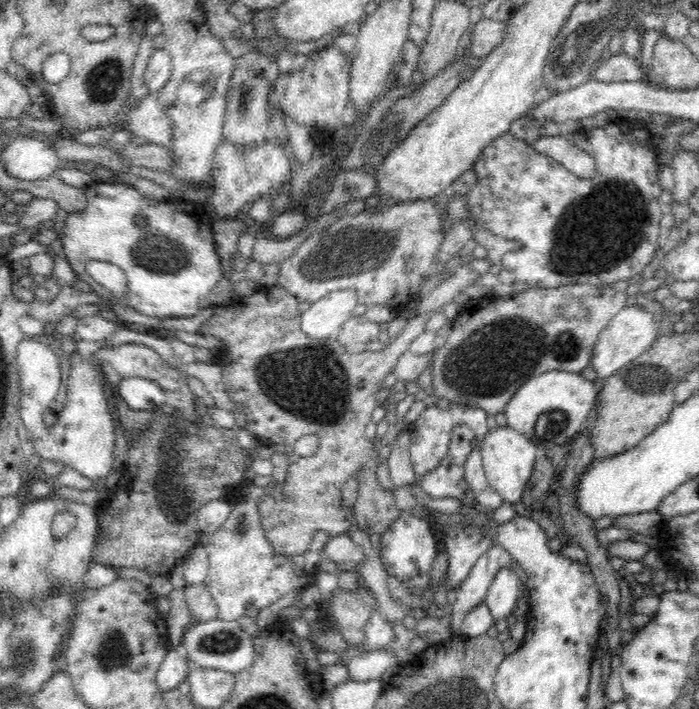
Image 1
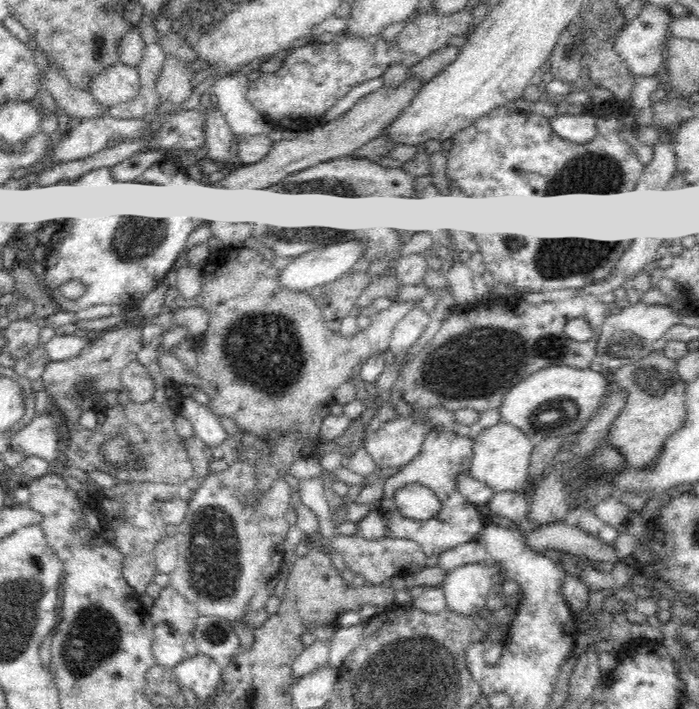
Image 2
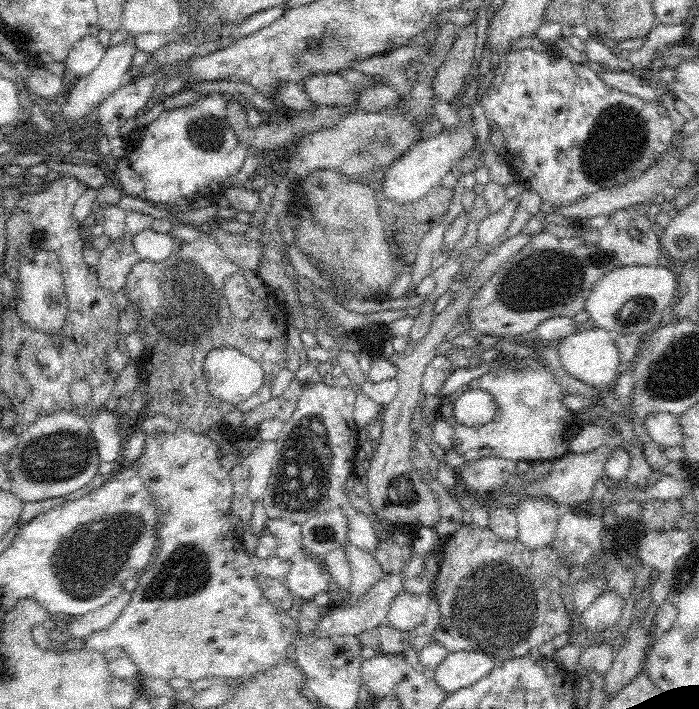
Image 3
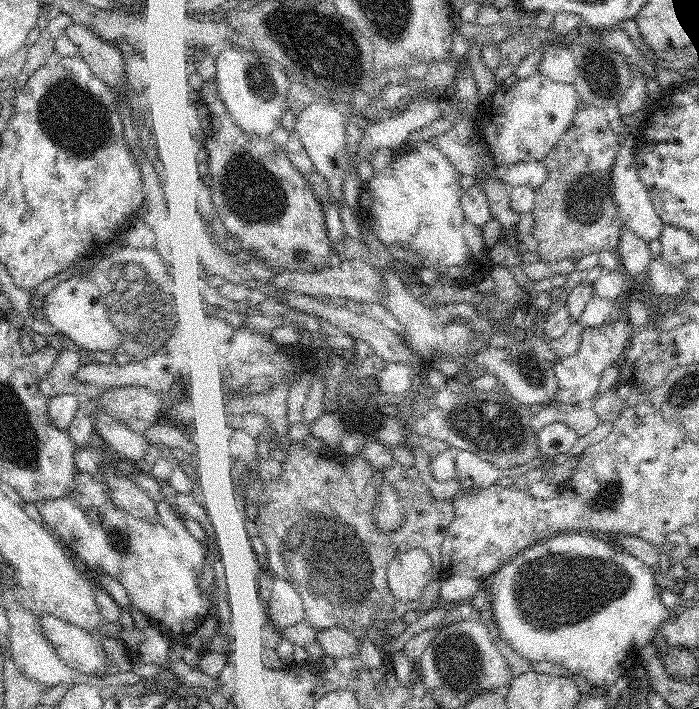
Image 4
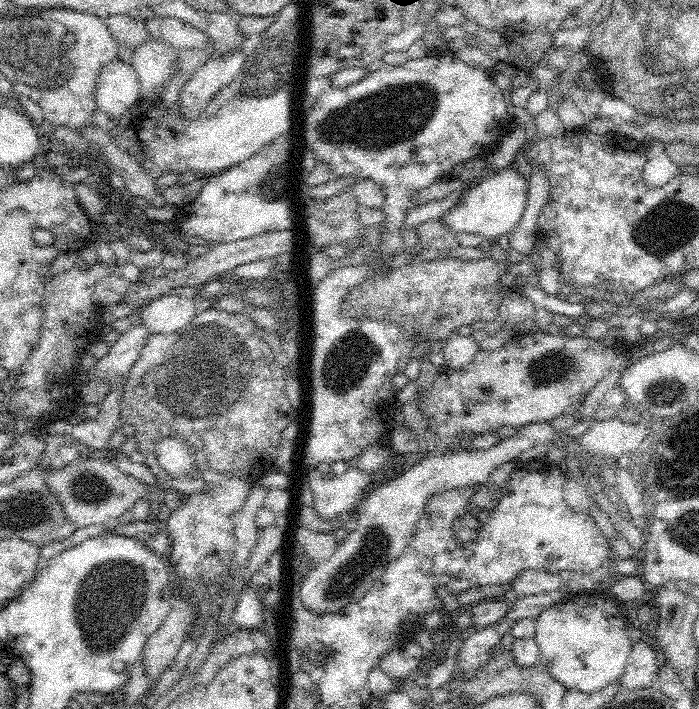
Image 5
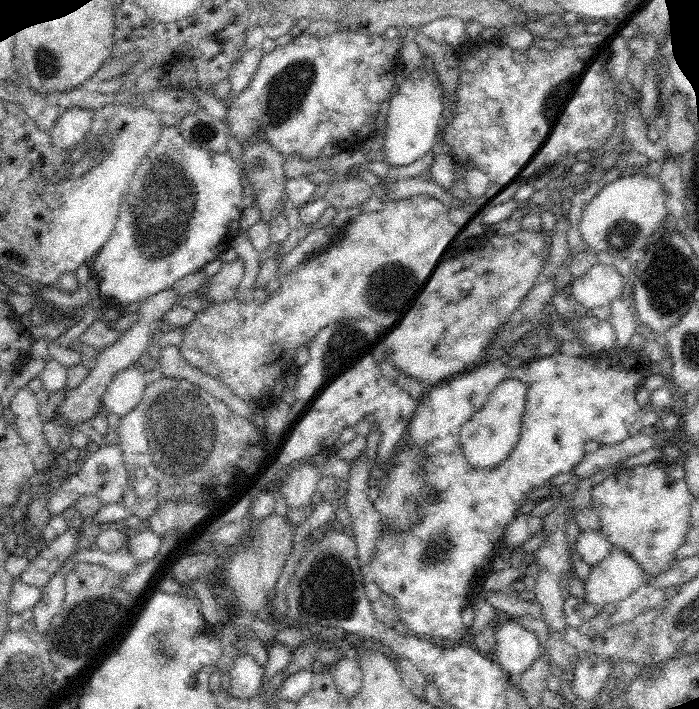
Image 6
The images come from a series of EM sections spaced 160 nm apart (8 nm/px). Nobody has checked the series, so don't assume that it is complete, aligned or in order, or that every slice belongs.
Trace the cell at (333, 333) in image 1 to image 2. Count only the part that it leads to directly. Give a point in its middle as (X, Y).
(318, 267)

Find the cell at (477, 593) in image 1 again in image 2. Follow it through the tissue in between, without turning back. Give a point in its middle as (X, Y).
(470, 553)

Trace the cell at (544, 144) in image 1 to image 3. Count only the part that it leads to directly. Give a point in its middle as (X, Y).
(634, 84)

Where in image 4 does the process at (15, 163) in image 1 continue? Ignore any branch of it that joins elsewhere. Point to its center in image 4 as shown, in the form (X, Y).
(81, 702)

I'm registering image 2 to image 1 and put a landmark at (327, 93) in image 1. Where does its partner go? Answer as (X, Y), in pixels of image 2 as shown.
(298, 87)

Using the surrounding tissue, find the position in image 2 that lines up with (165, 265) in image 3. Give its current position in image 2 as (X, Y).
(71, 358)

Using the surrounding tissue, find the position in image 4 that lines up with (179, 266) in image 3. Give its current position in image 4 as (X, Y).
(302, 567)

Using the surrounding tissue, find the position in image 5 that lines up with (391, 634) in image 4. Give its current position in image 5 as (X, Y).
(121, 430)

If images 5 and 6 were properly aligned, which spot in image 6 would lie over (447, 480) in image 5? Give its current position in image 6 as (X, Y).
(452, 407)

